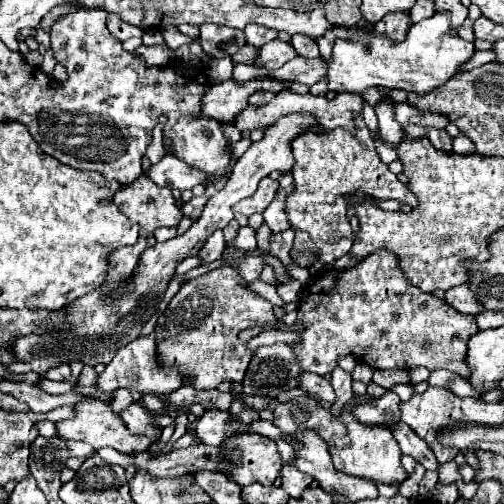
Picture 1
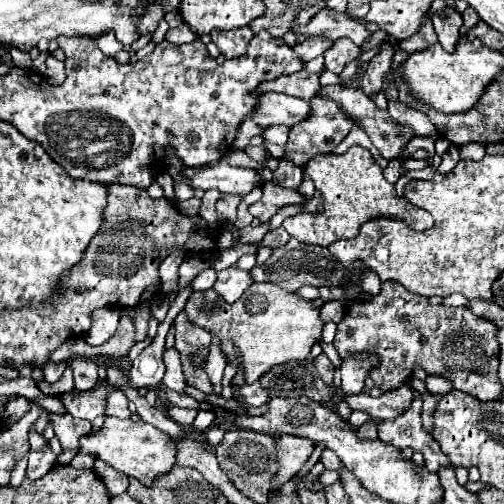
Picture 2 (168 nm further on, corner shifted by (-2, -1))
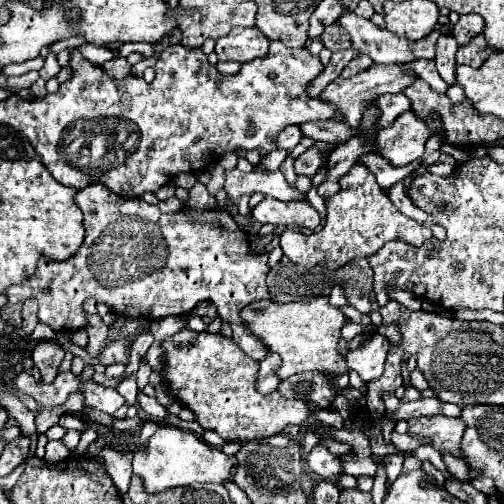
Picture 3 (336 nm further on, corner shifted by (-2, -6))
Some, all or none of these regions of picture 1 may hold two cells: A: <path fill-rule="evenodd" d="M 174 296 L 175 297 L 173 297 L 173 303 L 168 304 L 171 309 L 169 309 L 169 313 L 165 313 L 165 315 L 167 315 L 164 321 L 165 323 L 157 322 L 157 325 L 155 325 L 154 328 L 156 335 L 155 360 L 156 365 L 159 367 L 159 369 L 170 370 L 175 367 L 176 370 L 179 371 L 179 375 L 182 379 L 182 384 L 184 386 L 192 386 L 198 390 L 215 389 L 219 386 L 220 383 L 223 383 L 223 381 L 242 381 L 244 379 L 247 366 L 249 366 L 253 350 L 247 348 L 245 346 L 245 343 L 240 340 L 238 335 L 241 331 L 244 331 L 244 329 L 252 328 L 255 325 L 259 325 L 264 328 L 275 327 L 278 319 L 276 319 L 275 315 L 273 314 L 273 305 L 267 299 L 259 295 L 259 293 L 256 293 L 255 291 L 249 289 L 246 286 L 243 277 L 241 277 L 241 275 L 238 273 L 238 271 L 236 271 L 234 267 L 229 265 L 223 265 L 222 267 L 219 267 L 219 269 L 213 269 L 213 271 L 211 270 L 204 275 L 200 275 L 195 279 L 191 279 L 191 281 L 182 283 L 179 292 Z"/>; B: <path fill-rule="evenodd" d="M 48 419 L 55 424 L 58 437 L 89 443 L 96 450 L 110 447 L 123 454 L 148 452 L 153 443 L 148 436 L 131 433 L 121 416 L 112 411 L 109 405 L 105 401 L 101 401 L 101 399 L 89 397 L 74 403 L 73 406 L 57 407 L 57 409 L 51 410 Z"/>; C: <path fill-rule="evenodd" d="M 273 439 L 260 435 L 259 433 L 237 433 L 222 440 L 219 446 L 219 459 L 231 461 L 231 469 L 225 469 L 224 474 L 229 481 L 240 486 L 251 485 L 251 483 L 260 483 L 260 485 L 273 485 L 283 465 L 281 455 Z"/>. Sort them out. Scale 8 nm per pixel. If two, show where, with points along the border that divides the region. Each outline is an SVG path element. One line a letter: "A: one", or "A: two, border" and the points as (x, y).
A: one
B: two, border (72, 406), (72, 417), (53, 423)
C: one

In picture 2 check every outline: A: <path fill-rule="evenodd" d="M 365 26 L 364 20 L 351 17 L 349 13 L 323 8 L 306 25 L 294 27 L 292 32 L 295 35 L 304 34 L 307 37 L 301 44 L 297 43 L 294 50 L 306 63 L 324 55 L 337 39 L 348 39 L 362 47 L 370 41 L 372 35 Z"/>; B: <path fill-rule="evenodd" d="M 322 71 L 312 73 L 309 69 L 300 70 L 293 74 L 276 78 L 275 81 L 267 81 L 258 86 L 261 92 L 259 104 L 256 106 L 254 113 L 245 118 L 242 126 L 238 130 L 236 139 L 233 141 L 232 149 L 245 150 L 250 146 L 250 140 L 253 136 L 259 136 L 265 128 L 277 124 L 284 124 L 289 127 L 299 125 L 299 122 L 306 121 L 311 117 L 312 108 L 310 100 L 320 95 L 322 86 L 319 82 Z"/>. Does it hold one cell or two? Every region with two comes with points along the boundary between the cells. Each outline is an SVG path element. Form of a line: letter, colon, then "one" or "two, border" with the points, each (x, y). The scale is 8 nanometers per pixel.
A: two, border (307, 37), (322, 34), (333, 41)
B: two, border (261, 92), (283, 92), (309, 101)

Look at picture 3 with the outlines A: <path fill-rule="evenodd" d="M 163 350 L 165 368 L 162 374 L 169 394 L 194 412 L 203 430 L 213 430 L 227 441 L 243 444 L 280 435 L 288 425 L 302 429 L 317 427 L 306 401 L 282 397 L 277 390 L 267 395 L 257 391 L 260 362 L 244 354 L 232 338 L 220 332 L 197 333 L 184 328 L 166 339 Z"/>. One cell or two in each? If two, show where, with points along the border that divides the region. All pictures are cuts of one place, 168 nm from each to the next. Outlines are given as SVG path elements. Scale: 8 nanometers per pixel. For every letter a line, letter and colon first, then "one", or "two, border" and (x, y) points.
A: one

